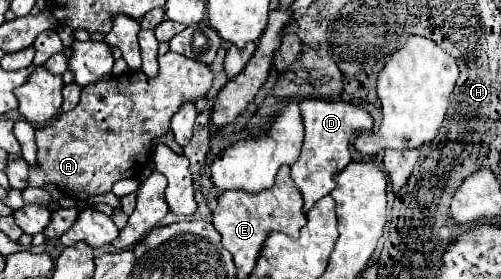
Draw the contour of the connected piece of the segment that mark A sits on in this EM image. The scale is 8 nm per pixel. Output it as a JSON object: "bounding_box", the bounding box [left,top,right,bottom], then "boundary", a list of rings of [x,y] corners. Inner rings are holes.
{"bounding_box":[30,52,214,201],"boundary":[[[166,52],[158,62],[160,72],[156,78],[130,70],[108,82],[82,88],[80,102],[74,110],[62,112],[54,124],[46,128],[36,128],[40,168],[30,170],[30,186],[42,188],[52,182],[66,196],[85,201],[96,194],[110,192],[116,180],[139,175],[139,170],[150,162],[152,138],[165,135],[176,110],[184,102],[202,100],[214,80],[206,64],[194,62],[182,54]]]}

